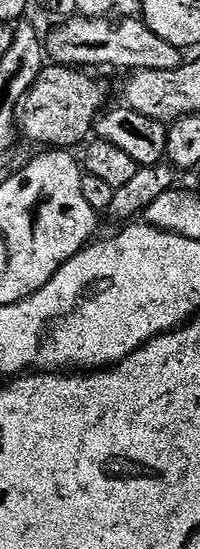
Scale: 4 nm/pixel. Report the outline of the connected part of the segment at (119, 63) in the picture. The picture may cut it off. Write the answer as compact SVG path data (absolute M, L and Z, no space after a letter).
M69 17L62 27L54 29L47 35L47 55L54 64L78 69L97 69L93 67L118 67L124 73L141 70L173 70L183 62L182 48L171 45L171 41L163 41L145 23L144 18L87 19Z

